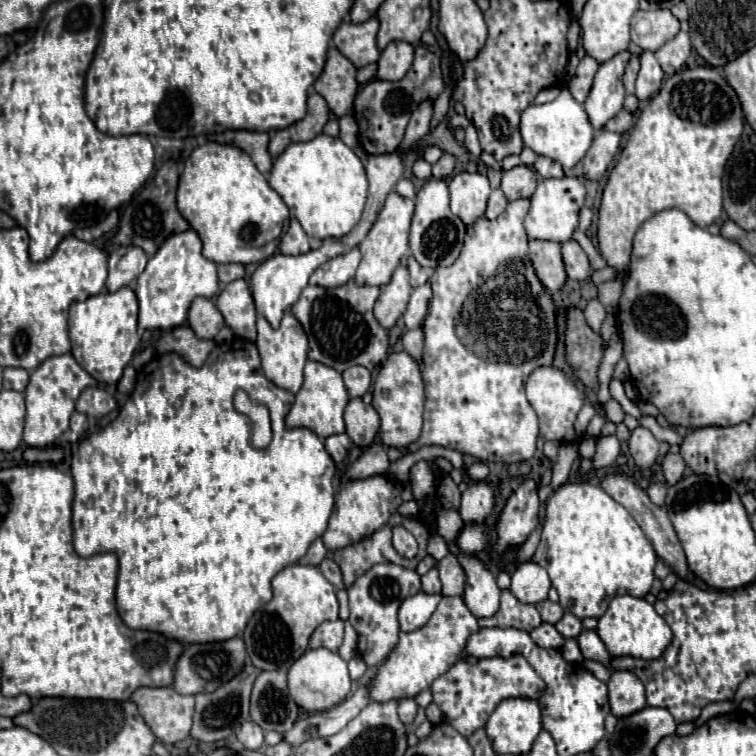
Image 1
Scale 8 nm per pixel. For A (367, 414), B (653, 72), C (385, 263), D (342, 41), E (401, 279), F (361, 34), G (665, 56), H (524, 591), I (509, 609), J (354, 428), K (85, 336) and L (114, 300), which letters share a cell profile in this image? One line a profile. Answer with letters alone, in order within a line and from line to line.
A J
B
C
D F
E
G
H
I
K L

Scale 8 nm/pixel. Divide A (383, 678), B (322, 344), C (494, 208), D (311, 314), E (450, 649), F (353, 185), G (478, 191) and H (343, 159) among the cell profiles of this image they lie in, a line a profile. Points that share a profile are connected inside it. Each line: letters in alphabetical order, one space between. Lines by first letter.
A E
B D
C
F H
G

